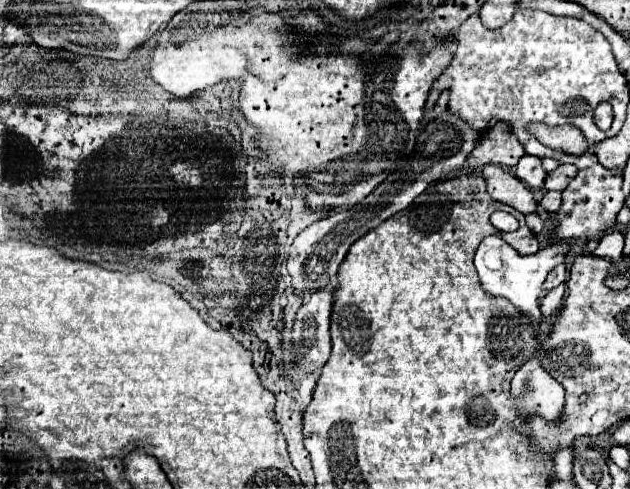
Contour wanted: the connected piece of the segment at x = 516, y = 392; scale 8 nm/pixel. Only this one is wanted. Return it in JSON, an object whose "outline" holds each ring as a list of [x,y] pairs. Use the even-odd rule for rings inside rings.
{"outline":[[[537,360],[523,364],[511,384],[511,396],[517,408],[537,414],[549,422],[559,420],[565,402],[565,390],[537,364]]]}

